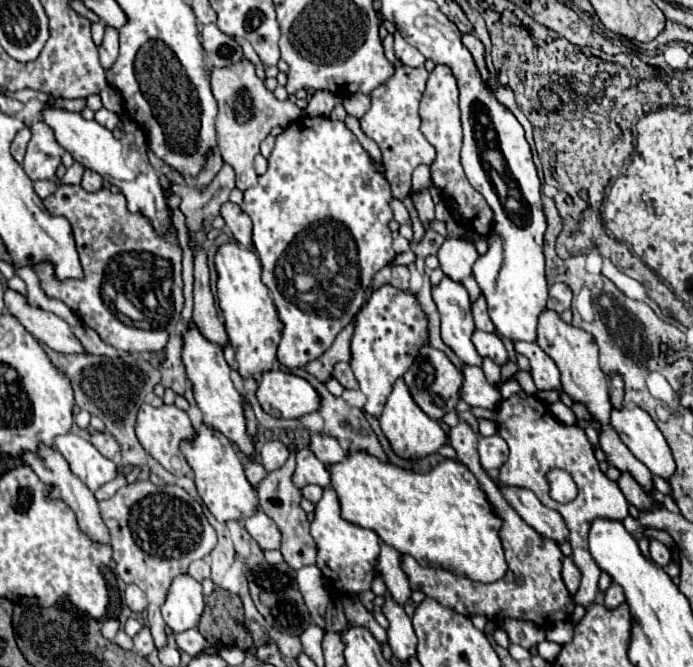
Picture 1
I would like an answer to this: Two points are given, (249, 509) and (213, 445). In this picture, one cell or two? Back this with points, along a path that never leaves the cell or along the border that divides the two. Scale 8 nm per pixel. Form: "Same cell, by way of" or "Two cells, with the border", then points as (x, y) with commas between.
Same cell, by way of (216, 469)

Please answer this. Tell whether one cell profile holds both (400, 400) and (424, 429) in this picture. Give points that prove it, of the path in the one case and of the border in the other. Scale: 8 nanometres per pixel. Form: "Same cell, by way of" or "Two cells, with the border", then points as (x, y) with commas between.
Same cell, by way of (407, 409)

